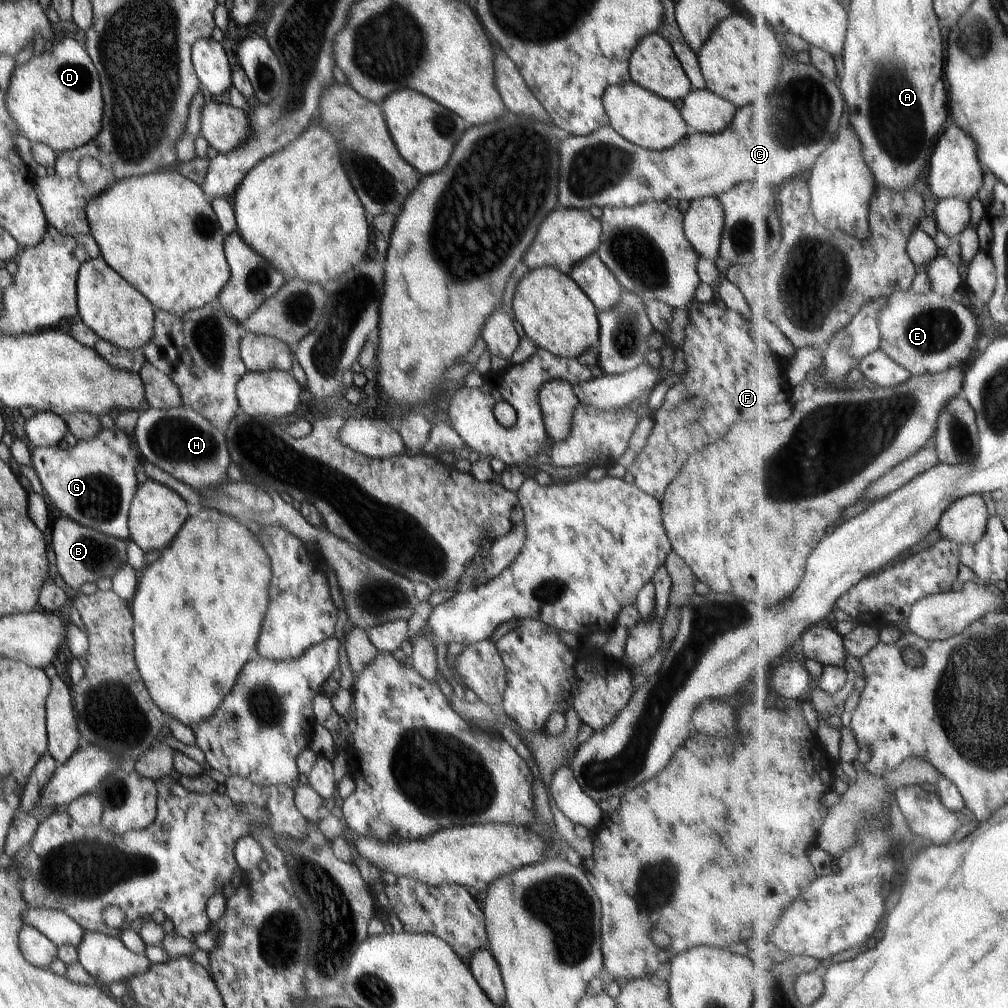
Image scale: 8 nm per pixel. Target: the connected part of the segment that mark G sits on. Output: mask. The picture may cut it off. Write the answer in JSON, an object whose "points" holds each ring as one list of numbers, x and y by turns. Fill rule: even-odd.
{"points":[[105,429,97,437,78,441,69,449,36,447,32,464,40,479,48,500,60,510,62,517,96,529,105,535,130,541,128,528,129,506,140,485,136,479,136,467,142,459,125,431]]}

